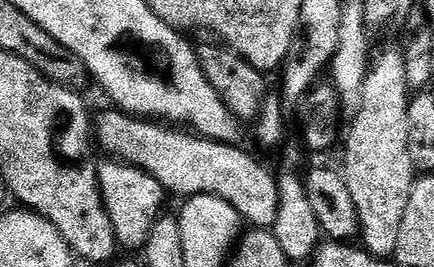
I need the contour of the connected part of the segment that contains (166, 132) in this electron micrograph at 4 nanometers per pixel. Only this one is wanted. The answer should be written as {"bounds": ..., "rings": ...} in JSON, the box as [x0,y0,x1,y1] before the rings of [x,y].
{"bounds":[93,109,279,229],"rings":[[[118,109],[110,110],[96,114],[93,119],[94,138],[100,148],[103,146],[108,151],[108,156],[125,160],[130,167],[149,173],[149,177],[161,181],[172,196],[221,197],[221,201],[229,201],[229,205],[237,209],[244,224],[251,223],[247,225],[255,229],[274,228],[279,200],[276,172],[258,163],[249,152],[242,151],[242,146],[204,139],[183,129],[172,129],[159,121],[148,121]]]}

